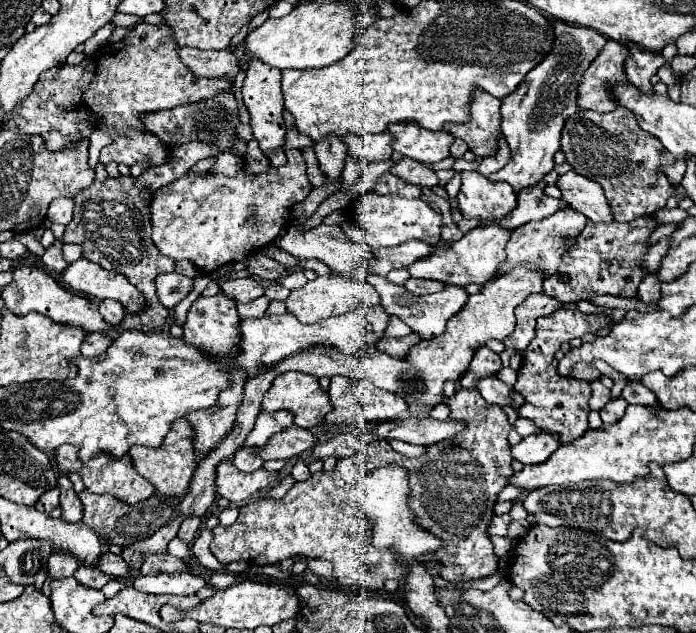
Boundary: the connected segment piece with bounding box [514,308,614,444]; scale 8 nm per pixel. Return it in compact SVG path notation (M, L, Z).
M560 308L560 310L556 310L556 314L538 318L536 336L522 354L524 360L518 370L518 382L516 382L514 390L518 390L526 398L526 404L518 410L518 416L532 420L540 430L544 430L548 434L556 434L560 444L572 442L586 432L586 424L588 424L586 418L590 412L588 400L590 400L592 390L590 390L590 382L562 378L556 372L556 368L552 366L554 352L564 342L568 342L572 338L582 338L584 334L590 334L590 332L598 332L600 328L606 328L606 326L614 326L614 320L608 318L604 312L584 314L580 310Z

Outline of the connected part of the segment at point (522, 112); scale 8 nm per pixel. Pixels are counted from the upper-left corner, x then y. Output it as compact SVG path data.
M558 20L552 22L552 26L556 34L552 52L536 66L536 70L530 70L516 92L502 100L502 132L512 150L512 158L500 172L490 174L488 180L508 182L516 194L522 188L536 186L554 168L554 154L560 150L564 122L578 110L576 98L580 78L606 44L606 36L596 30Z

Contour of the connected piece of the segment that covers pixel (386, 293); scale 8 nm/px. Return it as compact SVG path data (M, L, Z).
M366 276L366 282L370 282L376 292L380 294L382 298L382 308L392 314L392 316L398 316L404 324L408 324L422 340L428 340L428 338L436 338L438 334L444 332L444 326L446 322L460 312L460 308L464 306L464 302L468 300L468 294L460 288L460 286L446 286L442 292L436 292L436 294L430 294L430 296L414 296L412 292L408 292L404 286L398 286L398 284L392 284L388 282L386 278L382 276Z

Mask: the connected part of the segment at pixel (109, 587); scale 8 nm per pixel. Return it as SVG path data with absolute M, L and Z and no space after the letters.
M112 578L104 588L102 588L102 592L106 594L106 598L112 598L112 596L116 596L120 590L124 590L128 584L126 584L126 580L124 578Z

